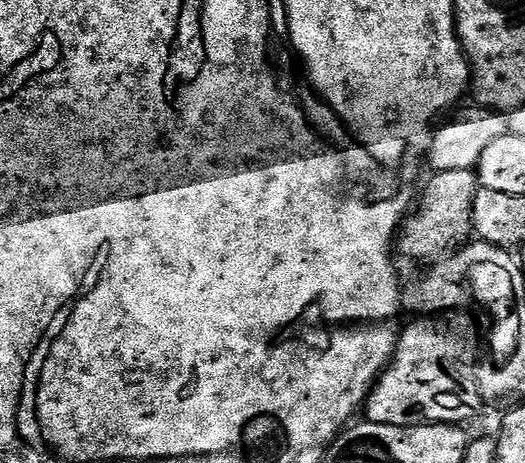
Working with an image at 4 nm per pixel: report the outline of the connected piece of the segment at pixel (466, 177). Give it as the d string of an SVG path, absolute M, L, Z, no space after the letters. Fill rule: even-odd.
M446 170L431 177L432 185L423 189L418 207L405 219L398 232L398 252L412 260L432 260L447 257L469 243L473 235L472 215L478 181L473 170Z

